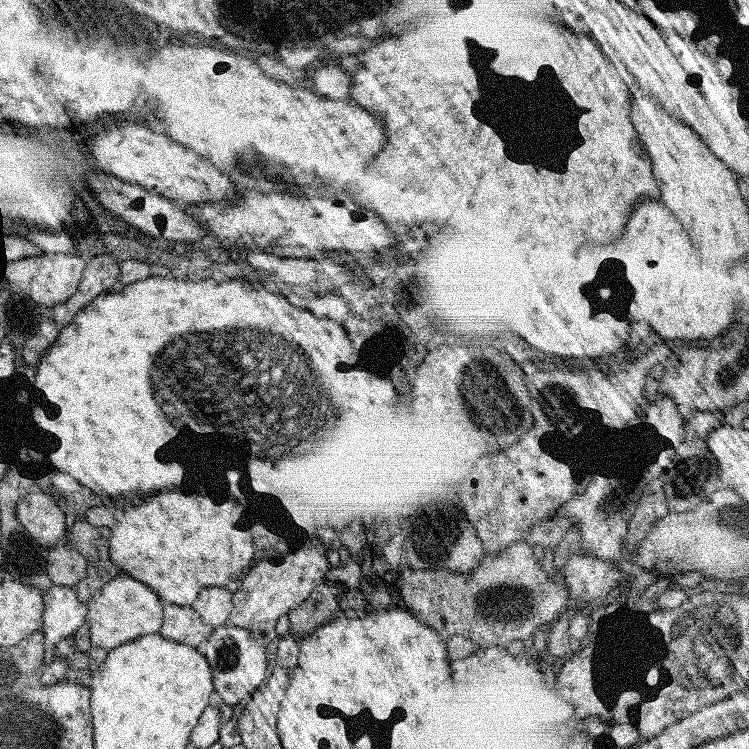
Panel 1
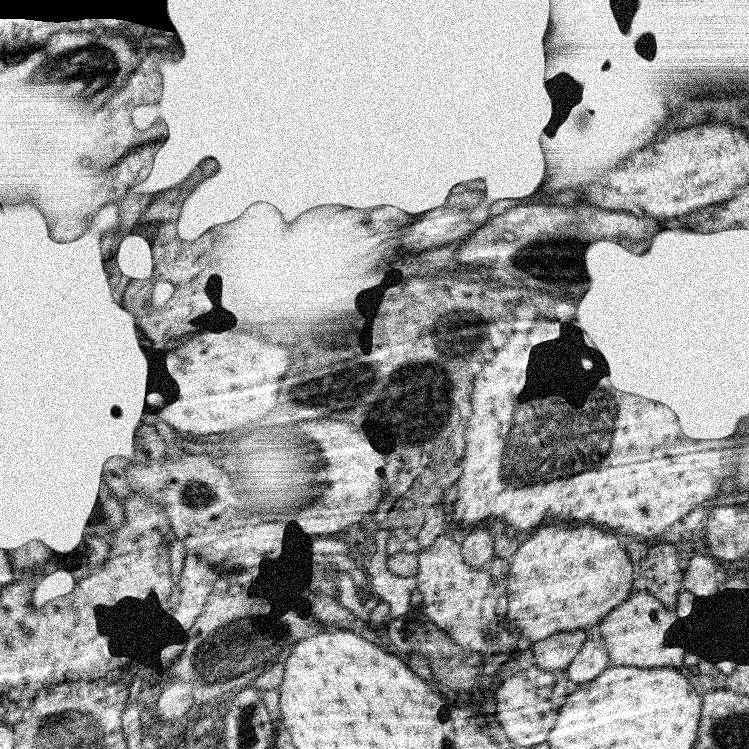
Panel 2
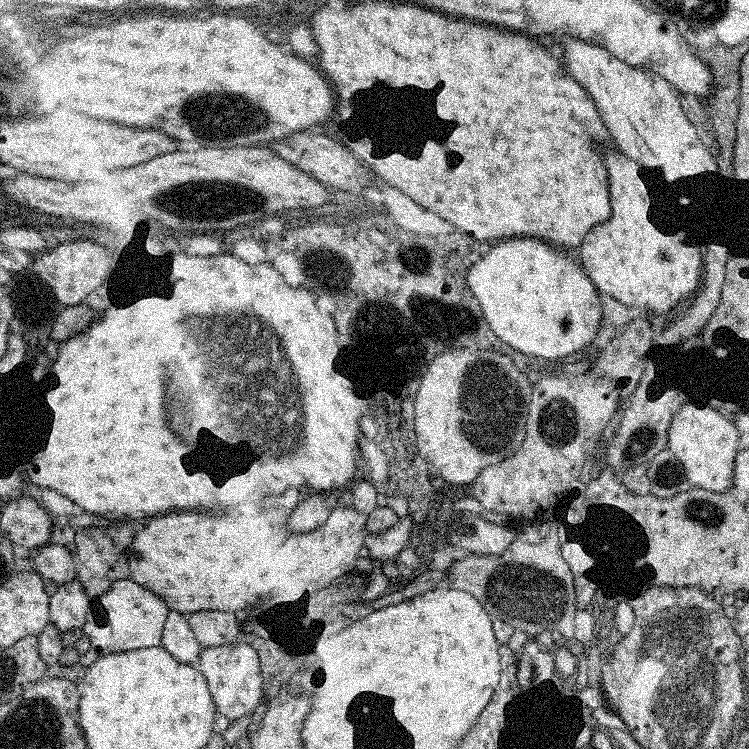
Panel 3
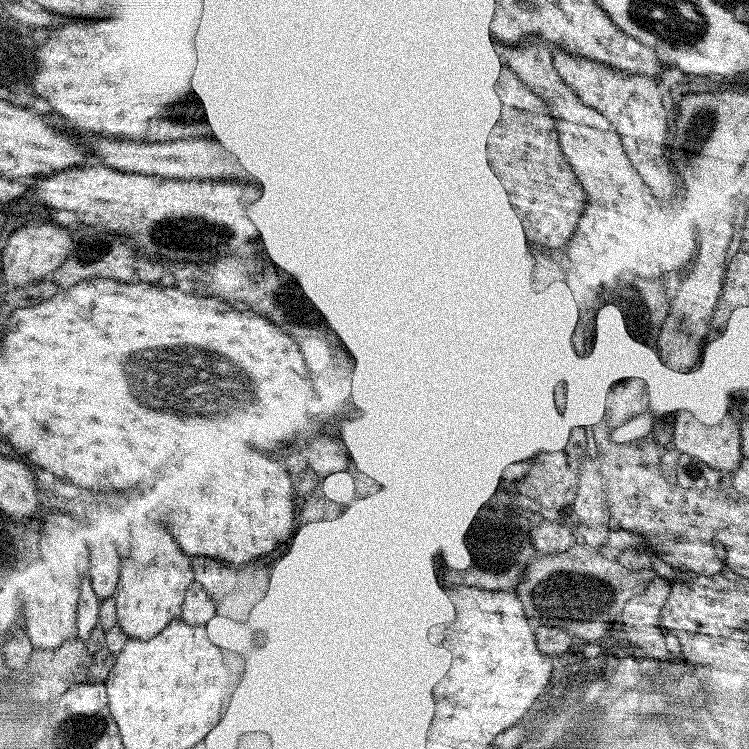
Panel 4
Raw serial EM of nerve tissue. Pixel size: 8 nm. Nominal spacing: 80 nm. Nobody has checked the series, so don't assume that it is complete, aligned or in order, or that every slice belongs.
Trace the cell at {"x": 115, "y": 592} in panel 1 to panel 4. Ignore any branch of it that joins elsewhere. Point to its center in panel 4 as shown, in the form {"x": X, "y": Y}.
{"x": 151, "y": 590}

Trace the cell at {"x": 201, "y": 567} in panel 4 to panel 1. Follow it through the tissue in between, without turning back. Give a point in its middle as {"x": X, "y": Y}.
{"x": 214, "y": 605}

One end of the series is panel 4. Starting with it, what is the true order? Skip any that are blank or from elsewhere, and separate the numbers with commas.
4, 2, 3, 1

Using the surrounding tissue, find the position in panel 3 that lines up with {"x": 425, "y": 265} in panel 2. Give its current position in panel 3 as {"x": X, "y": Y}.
{"x": 342, "y": 201}

